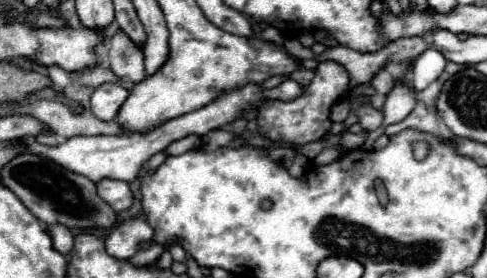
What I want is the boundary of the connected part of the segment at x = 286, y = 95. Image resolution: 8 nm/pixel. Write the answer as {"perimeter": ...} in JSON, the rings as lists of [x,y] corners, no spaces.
{"perimeter":[[[285,79],[283,83],[279,83],[273,89],[265,89],[263,97],[265,99],[281,99],[281,101],[289,101],[295,99],[301,93],[301,85],[295,79]]]}

